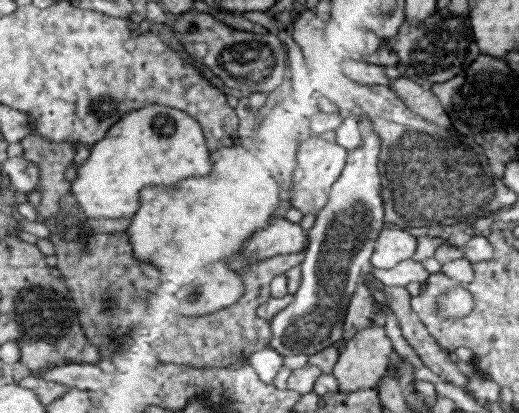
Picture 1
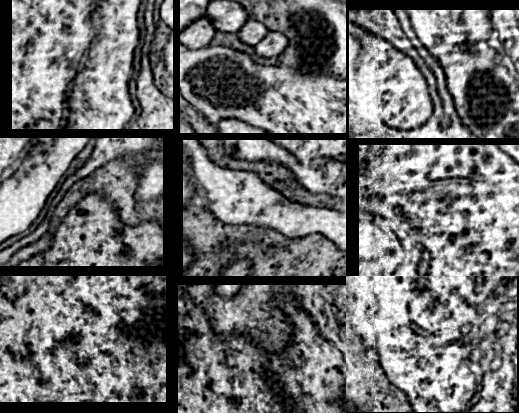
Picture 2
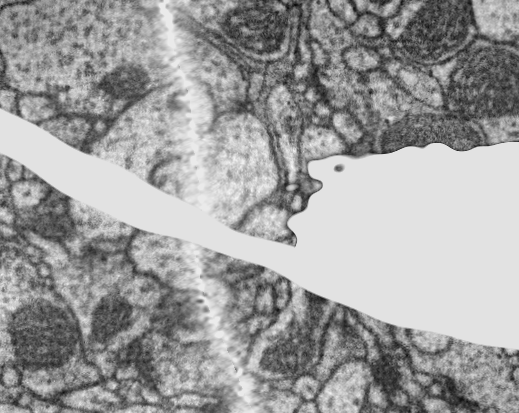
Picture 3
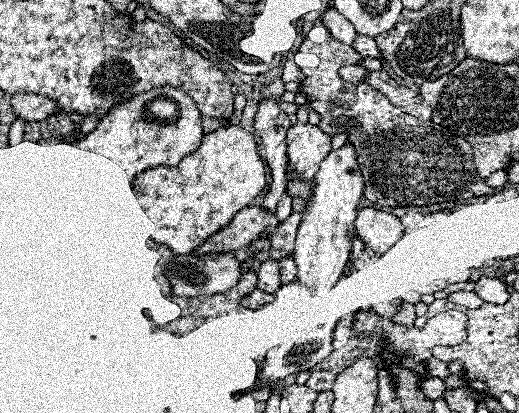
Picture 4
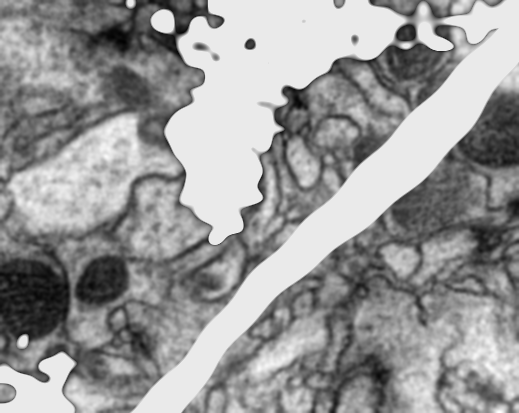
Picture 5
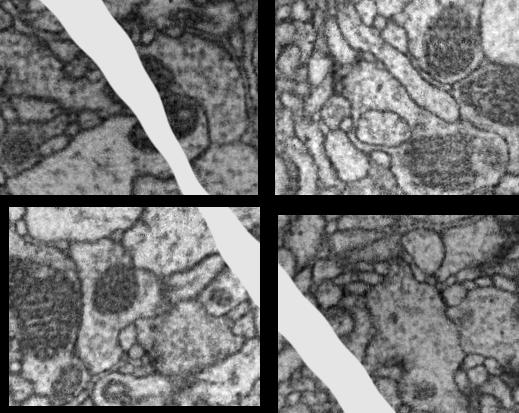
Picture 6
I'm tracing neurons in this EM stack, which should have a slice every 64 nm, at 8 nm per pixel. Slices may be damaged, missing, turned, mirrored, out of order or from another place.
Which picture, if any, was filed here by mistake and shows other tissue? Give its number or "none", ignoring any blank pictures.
2

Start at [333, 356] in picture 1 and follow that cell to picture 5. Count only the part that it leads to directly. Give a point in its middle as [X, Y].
[320, 382]

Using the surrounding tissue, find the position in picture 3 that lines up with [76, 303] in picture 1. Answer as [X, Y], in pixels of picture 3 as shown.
[77, 322]

